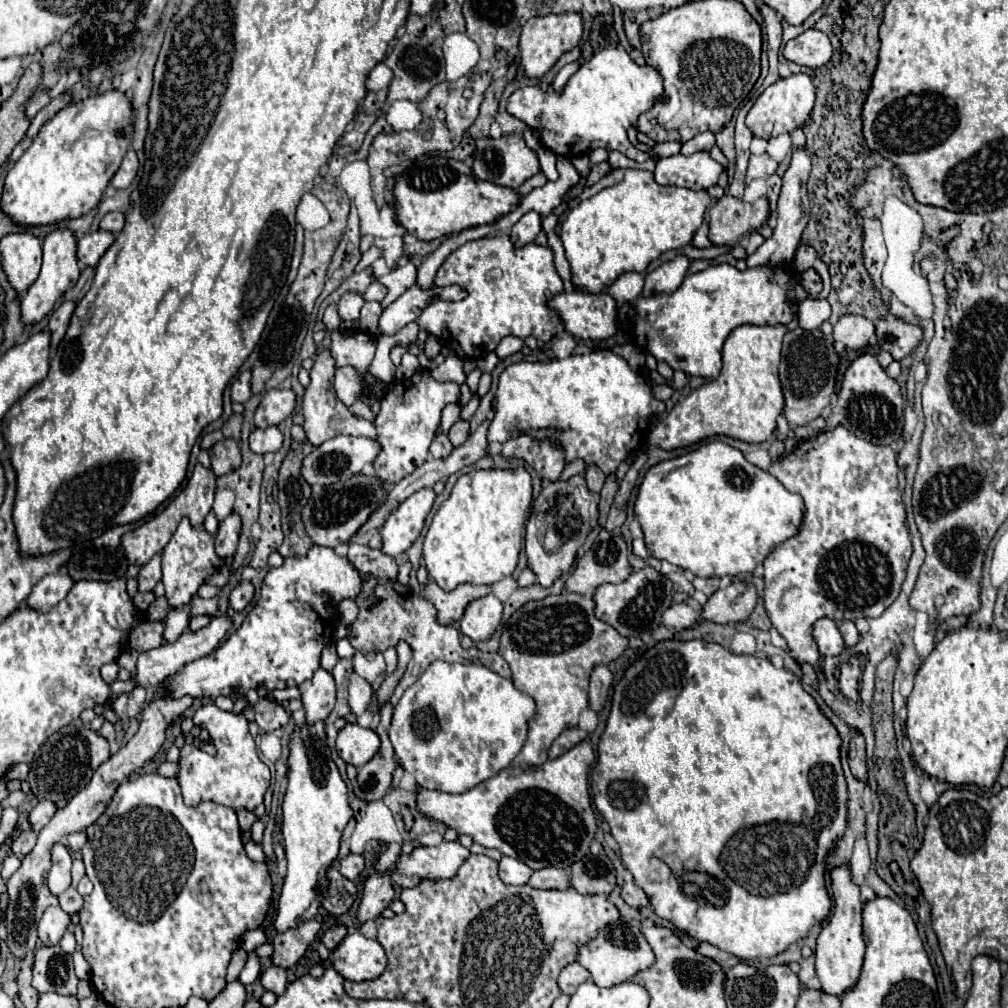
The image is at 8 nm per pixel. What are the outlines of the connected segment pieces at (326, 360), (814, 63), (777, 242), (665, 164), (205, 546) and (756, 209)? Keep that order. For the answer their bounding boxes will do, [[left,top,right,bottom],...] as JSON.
[[302,352,376,446],[784,28,832,70],[746,150,810,268],[654,152,722,190],[162,520,224,608],[708,196,770,248]]

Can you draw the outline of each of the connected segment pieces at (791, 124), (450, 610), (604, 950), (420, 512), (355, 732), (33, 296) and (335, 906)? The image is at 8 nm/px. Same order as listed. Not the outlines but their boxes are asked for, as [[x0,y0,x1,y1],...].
[[746,74,816,140],[424,582,492,626],[578,924,654,988],[382,488,436,556],[336,724,380,768],[22,228,80,324],[324,860,358,916]]

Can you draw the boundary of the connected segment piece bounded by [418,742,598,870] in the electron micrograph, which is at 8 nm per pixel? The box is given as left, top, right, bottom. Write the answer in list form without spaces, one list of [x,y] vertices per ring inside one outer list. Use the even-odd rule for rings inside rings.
[[[580,742],[566,754],[544,762],[540,768],[506,768],[500,774],[492,776],[490,780],[470,788],[462,794],[446,794],[446,792],[434,792],[434,790],[420,790],[418,792],[418,810],[426,816],[444,822],[446,826],[452,826],[458,834],[468,834],[474,838],[474,842],[496,848],[504,856],[522,860],[532,870],[556,866],[562,870],[568,870],[574,860],[582,860],[582,856],[588,854],[590,842],[596,836],[598,824],[596,814],[592,810],[590,794],[588,794],[588,770],[594,762],[594,752],[590,742]]]

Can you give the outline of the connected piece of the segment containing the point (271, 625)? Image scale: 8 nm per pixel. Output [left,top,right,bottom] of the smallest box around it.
[168,546,362,702]

